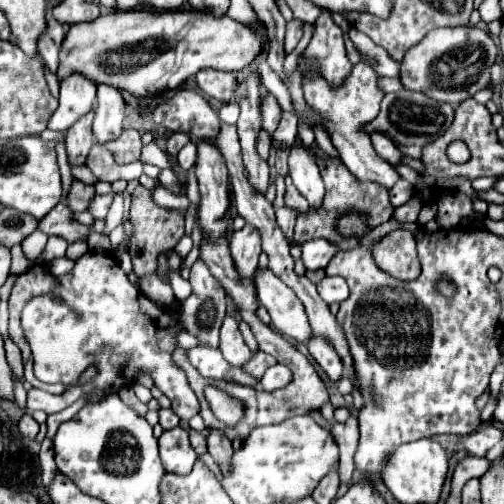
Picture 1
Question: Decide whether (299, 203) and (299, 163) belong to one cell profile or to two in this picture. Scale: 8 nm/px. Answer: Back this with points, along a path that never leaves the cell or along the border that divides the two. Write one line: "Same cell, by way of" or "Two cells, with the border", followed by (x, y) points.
Two cells, with the border (289, 174), (292, 178), (292, 181), (294, 182), (294, 185), (296, 186), (296, 189), (299, 191), (299, 194), (308, 200), (309, 210)

